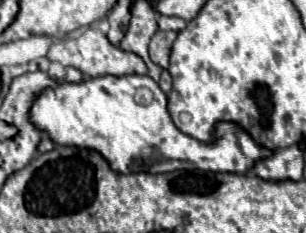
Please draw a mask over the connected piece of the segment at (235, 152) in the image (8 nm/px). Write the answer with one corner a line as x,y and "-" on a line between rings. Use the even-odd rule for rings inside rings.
148,75
84,77
80,83
62,81
38,93
28,115
32,125
48,133
56,145
94,149
118,173
168,173
176,169
248,173
256,161
274,153
256,145
256,141
232,121
218,121
214,125
216,141
212,143
184,135
170,119
166,93

